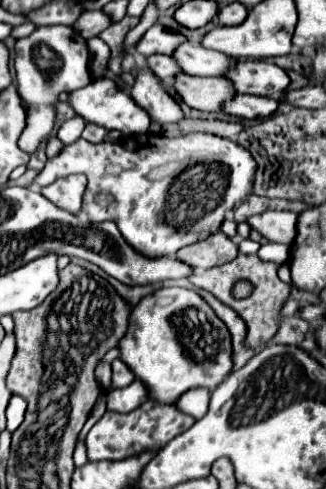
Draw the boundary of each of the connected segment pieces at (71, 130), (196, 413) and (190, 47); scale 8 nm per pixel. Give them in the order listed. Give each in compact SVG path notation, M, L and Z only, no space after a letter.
M71 118L71 120L61 124L61 128L57 130L57 138L63 144L71 144L71 142L75 142L81 136L83 128L85 128L85 120L83 118Z
M191 388L191 390L183 392L175 402L177 410L183 410L185 414L191 414L193 418L201 418L207 410L207 404L209 404L207 388Z
M183 42L173 58L177 58L181 70L191 76L225 76L233 70L235 62L227 54L219 54L217 50L207 50L191 42Z

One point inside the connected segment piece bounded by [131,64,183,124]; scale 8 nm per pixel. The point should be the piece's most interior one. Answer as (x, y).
(147, 90)

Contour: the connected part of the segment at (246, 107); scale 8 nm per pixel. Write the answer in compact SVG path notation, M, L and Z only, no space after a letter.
M235 94L231 102L225 104L225 112L237 116L237 118L247 118L247 120L255 120L255 118L265 118L271 116L279 110L279 100L275 98L253 98L247 94Z

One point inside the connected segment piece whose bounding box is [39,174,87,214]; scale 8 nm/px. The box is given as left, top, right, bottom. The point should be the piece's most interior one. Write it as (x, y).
(66, 193)

